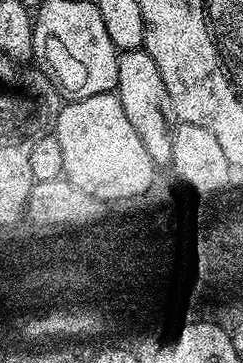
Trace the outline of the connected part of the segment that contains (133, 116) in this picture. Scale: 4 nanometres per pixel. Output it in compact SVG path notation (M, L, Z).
M145 49L119 54L116 94L120 105L124 105L124 113L128 113L128 121L132 121L132 129L140 133L140 141L144 141L144 149L148 149L148 157L152 157L155 165L169 164L174 140L172 124L176 116L168 97L168 88L164 85L164 77L160 77L156 61L152 61Z

